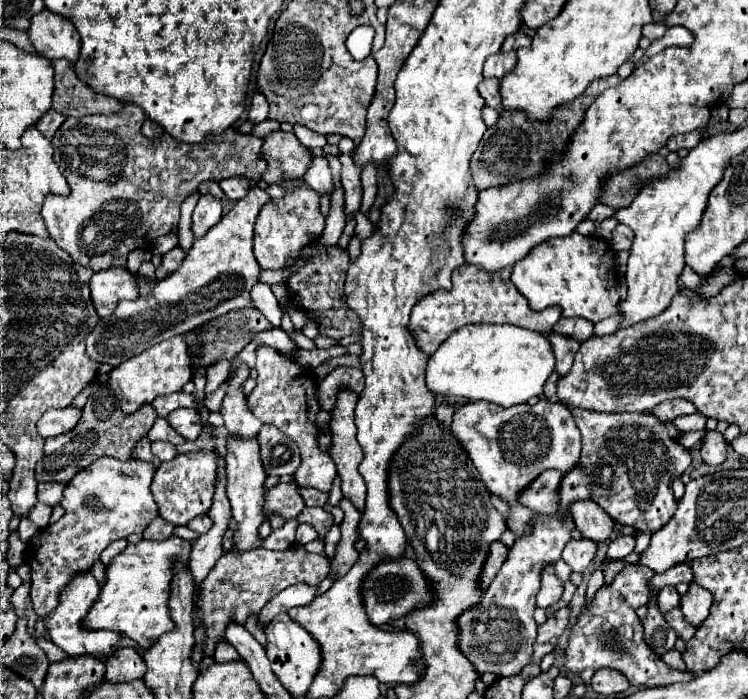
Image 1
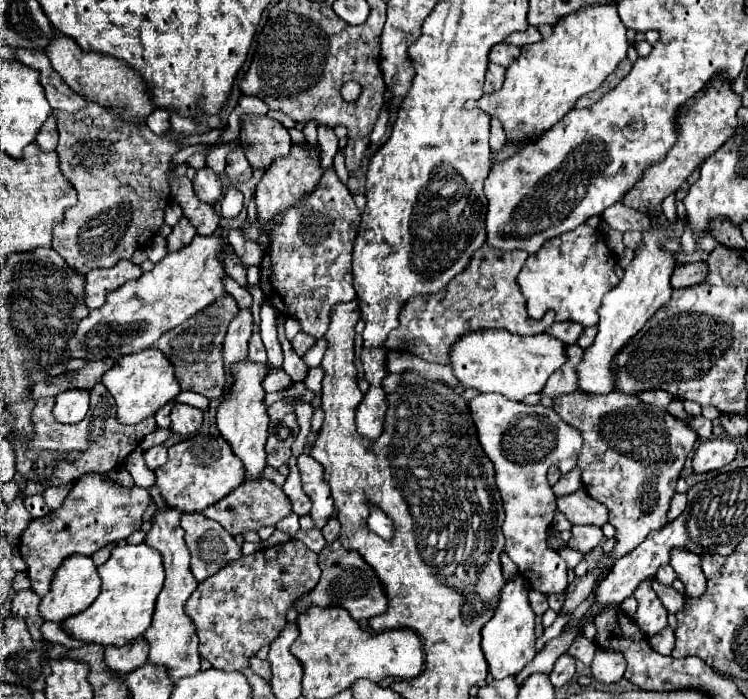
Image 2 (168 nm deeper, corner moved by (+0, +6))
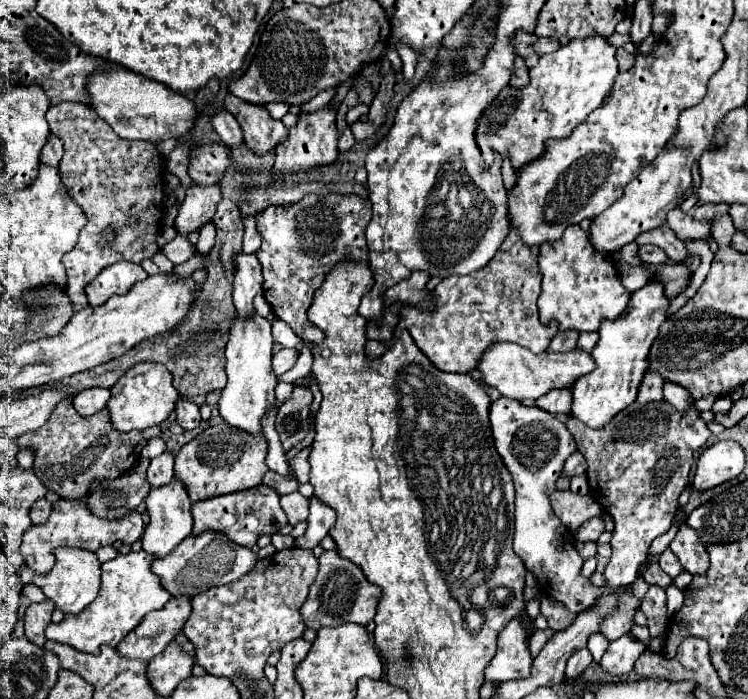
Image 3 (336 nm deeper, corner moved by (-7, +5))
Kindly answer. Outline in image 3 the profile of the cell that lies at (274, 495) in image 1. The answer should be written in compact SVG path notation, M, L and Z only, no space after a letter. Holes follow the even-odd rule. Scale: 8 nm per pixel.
M265 485L241 491L241 493L227 493L213 499L197 501L191 507L193 513L193 531L191 535L201 535L205 531L219 531L227 535L233 543L241 547L253 547L261 535L273 535L283 525L287 525L285 511L279 505L279 495Z

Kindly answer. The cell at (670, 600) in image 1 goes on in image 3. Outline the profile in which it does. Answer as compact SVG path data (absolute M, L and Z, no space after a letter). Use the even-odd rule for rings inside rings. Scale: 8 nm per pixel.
M665 549L665 551L659 555L657 563L659 563L659 567L661 567L661 569L671 577L671 579L675 579L675 577L683 571L681 563L675 559L675 555L671 553L671 549Z

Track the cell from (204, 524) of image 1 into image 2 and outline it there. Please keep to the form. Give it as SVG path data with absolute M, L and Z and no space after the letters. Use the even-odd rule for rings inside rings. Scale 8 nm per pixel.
M200 512L182 514L182 528L186 530L184 540L192 554L190 570L198 582L242 554L240 544L218 522Z

